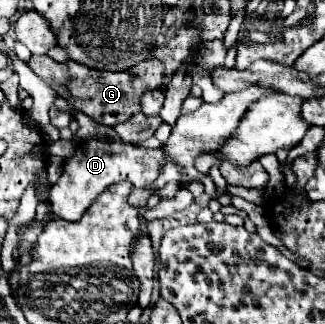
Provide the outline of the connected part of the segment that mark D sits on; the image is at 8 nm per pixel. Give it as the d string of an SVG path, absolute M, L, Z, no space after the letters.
M88 139L84 143L78 143L76 153L64 159L64 171L50 189L52 211L60 219L78 221L86 213L86 209L94 203L94 199L108 185L118 183L118 181L132 183L133 188L128 197L128 203L134 207L145 207L150 193L156 193L160 199L172 199L180 187L162 187L162 189L152 189L150 192L147 190L158 179L158 169L162 169L166 161L168 157L166 153L162 153L162 147L148 149L148 147L138 147L124 141L104 141L104 139Z

